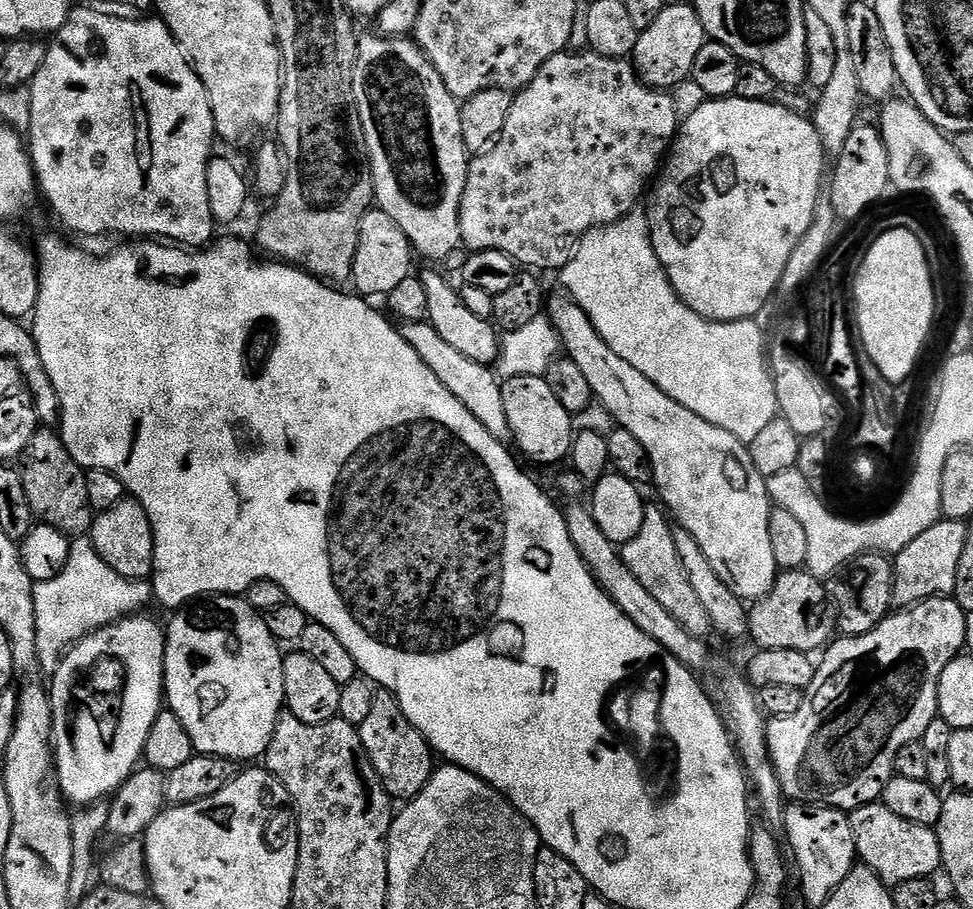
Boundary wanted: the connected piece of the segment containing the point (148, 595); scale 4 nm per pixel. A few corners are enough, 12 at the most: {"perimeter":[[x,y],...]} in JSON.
{"perimeter":[[76,538],[33,583],[39,671],[153,599]]}

